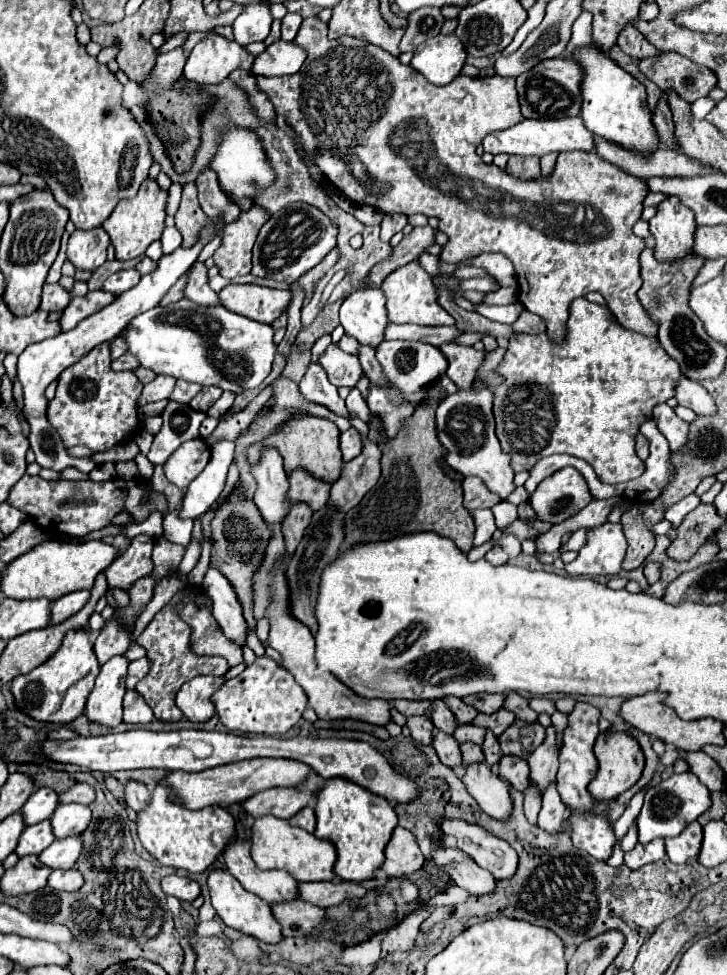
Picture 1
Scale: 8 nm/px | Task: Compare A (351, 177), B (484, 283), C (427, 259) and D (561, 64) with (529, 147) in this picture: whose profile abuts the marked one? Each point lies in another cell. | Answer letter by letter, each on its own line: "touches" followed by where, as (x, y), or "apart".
A: touches (501, 129)
B: apart
C: apart
D: touches (550, 118)

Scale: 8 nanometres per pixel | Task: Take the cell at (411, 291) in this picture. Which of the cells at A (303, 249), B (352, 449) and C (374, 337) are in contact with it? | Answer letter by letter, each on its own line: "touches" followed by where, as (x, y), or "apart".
A: apart
B: apart
C: touches (385, 303)

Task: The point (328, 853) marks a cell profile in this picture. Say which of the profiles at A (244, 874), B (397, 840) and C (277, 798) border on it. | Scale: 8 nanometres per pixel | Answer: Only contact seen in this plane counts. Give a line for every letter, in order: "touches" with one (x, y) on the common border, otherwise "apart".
A: touches (270, 868)
B: apart
C: touches (272, 815)

